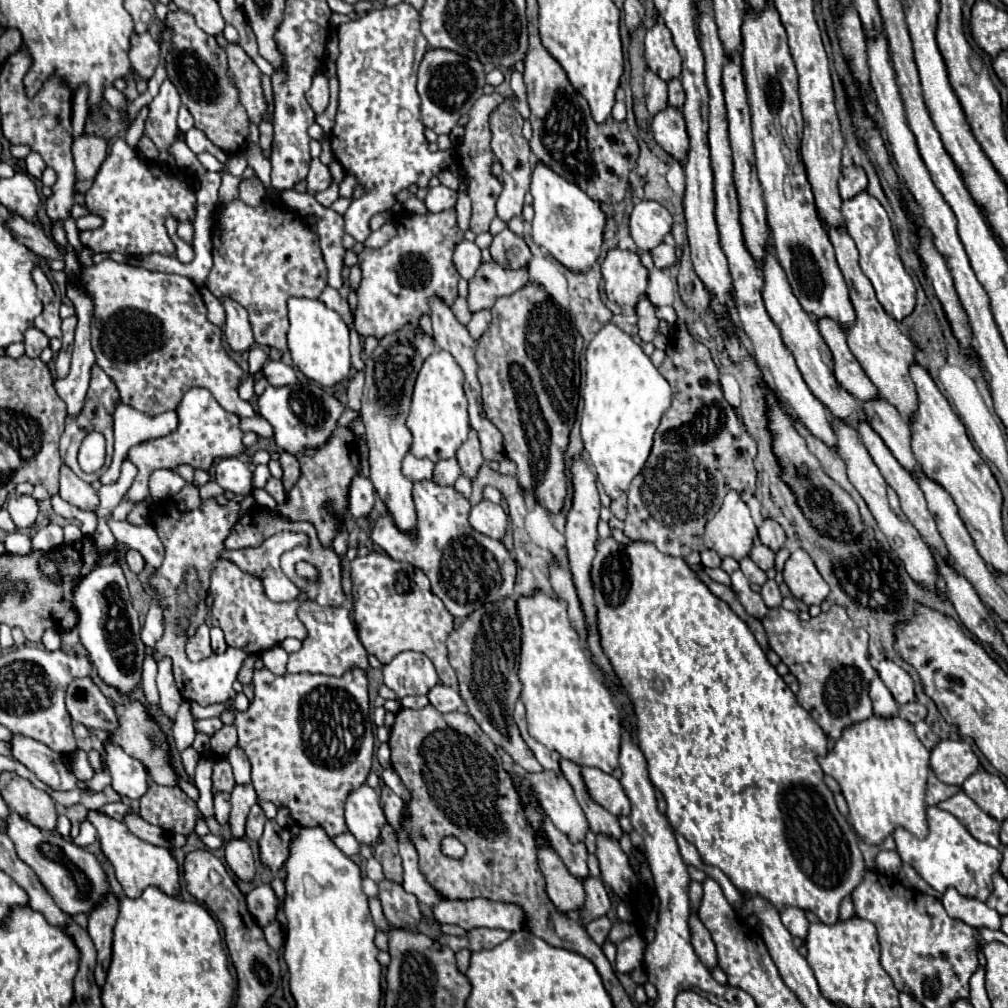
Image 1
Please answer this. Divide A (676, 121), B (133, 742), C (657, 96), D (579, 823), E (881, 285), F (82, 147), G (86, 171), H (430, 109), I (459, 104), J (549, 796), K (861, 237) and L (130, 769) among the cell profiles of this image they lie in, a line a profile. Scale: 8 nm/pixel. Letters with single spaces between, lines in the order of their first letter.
A
B
C
D J
E K
F G
H I
L

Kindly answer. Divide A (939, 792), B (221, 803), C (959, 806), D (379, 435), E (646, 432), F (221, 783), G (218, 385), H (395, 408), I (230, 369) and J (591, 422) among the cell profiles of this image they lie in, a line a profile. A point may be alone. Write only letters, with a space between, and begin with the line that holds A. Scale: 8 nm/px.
A
B
C
D H
E J
F
G I

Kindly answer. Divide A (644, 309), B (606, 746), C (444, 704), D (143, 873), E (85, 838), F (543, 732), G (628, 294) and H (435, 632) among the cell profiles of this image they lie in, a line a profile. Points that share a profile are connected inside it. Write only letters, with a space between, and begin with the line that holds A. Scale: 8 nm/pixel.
A
B F
C
D
E
G
H

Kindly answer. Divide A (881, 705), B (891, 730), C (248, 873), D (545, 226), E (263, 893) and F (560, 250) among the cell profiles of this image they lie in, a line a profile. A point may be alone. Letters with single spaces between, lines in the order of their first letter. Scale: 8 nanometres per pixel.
A
B
C
D F
E

